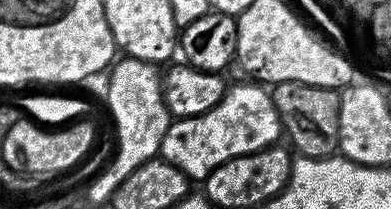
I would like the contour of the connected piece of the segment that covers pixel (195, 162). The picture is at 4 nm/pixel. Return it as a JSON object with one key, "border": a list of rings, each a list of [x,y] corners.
{"border":[[[246,81],[240,86],[232,85],[222,100],[213,108],[209,108],[209,112],[192,118],[174,119],[159,145],[161,158],[169,165],[176,166],[181,173],[205,180],[230,158],[274,147],[279,134],[281,138],[285,130],[279,107],[272,100],[266,85]]]}

